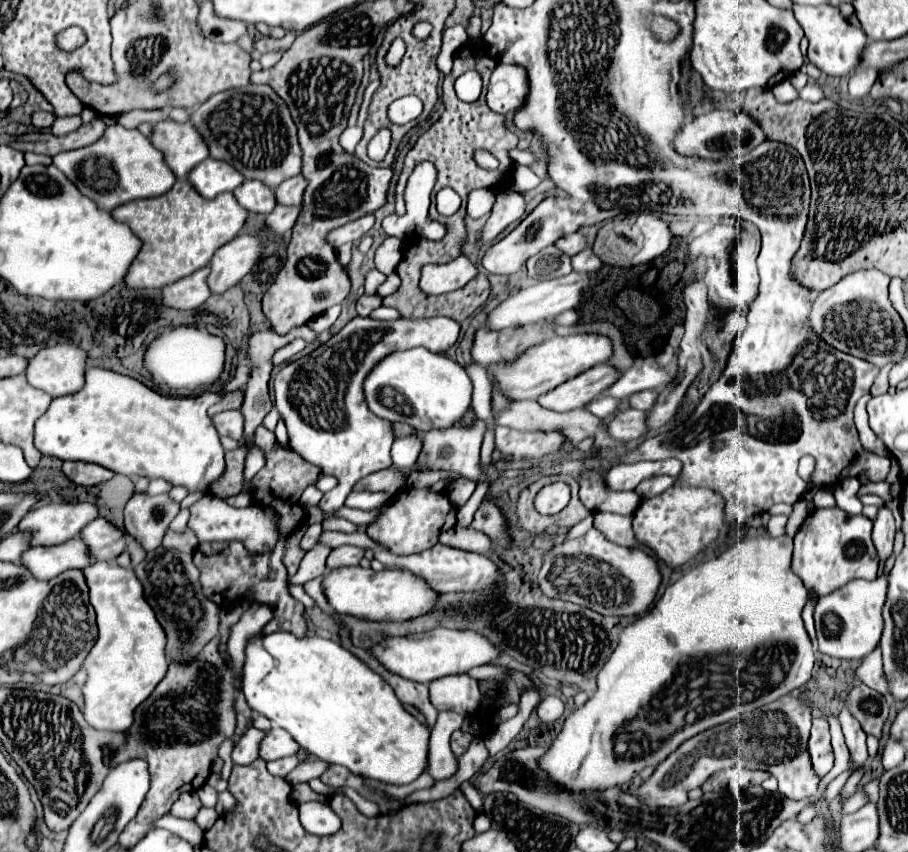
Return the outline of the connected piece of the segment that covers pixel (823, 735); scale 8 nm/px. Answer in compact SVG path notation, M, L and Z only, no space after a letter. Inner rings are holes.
M814 718L812 720L812 732L808 738L808 750L810 760L816 776L826 776L832 770L834 764L834 752L830 746L830 732L826 718Z

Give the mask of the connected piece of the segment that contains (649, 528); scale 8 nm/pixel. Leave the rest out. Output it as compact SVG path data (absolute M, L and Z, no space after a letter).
M668 488L654 498L642 500L634 512L634 534L640 544L648 546L660 560L676 568L690 562L726 530L722 506L722 498L708 488Z

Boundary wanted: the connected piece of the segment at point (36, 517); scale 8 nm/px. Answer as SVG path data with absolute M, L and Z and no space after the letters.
M52 502L28 512L16 530L30 532L30 546L54 546L76 538L94 518L98 518L98 508L90 502Z

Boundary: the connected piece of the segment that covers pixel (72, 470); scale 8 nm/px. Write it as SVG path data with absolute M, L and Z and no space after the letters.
M64 462L62 472L72 482L82 484L82 486L96 486L96 484L108 482L114 476L114 472L110 472L98 464L90 464L90 462Z

